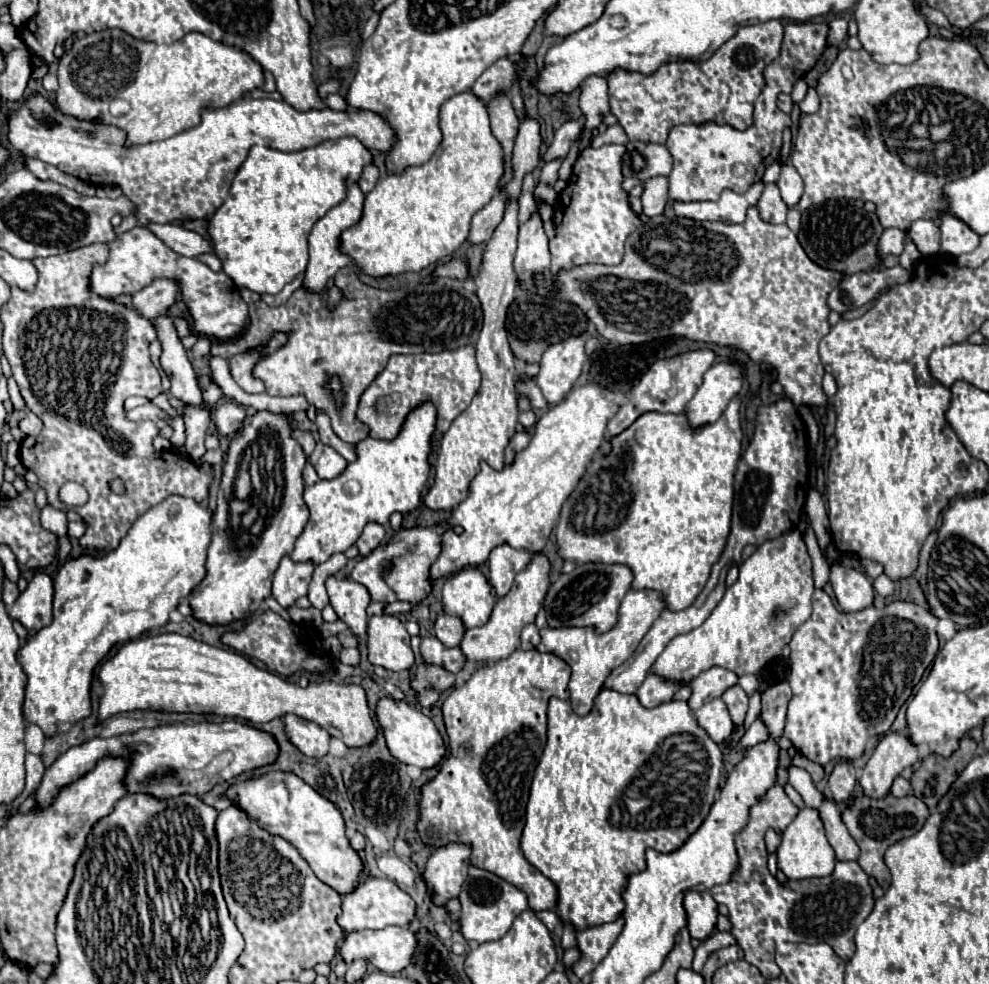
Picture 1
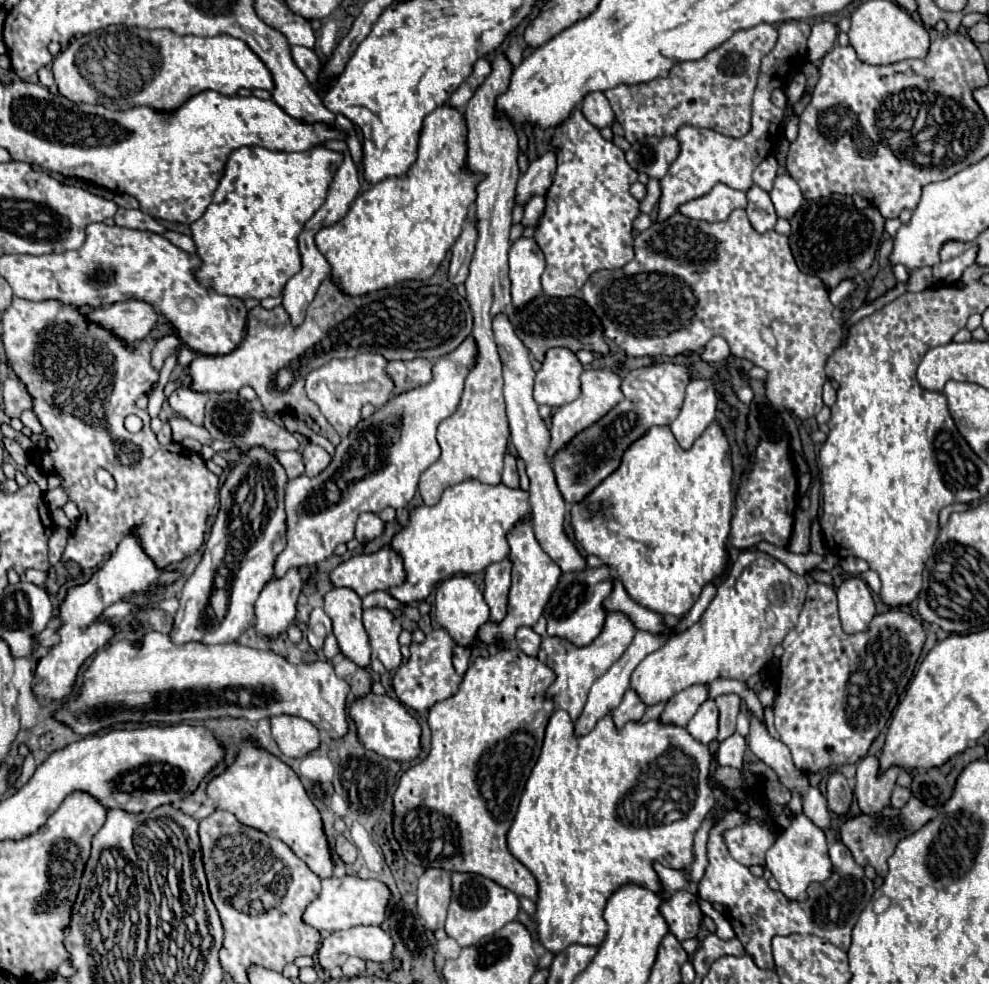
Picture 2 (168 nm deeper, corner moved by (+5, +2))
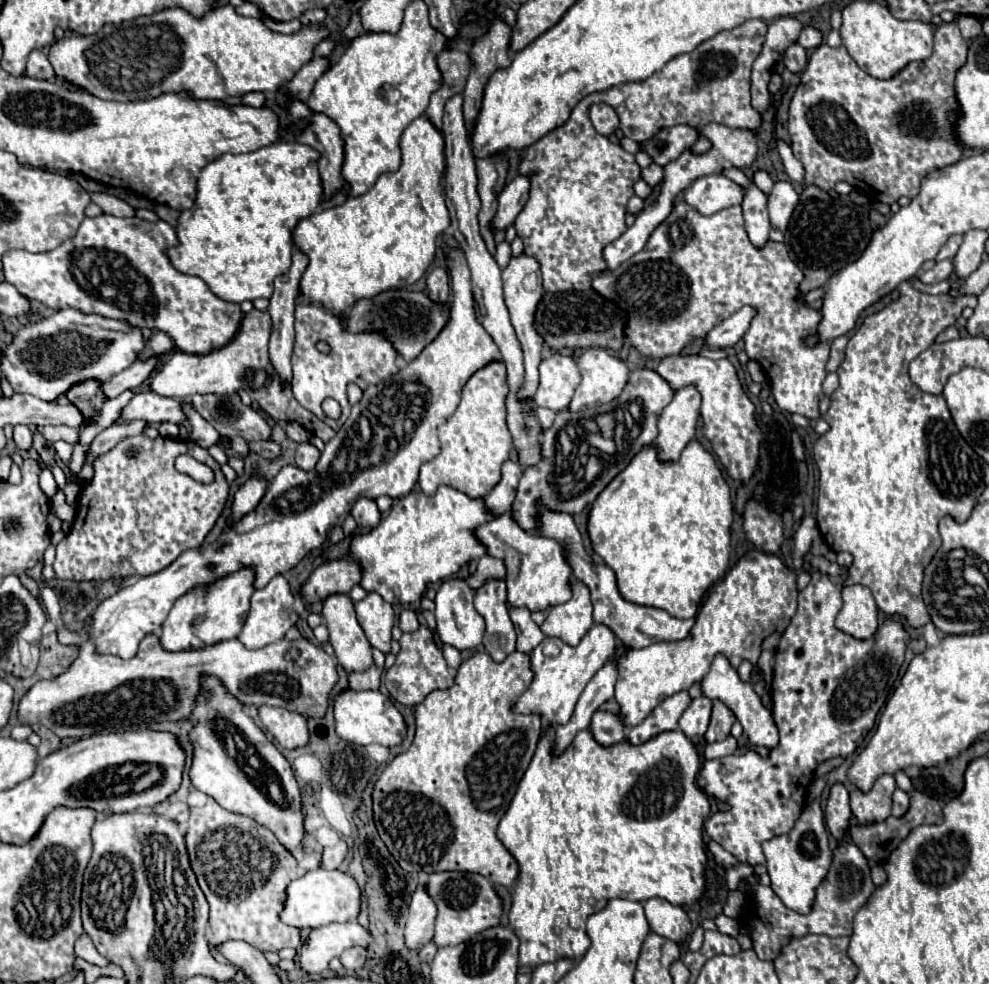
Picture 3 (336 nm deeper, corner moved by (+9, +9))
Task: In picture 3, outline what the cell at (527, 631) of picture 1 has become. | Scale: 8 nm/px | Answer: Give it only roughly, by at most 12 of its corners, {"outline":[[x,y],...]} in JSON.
{"outline":[[511,607],[517,651],[531,653],[545,635],[525,607]]}

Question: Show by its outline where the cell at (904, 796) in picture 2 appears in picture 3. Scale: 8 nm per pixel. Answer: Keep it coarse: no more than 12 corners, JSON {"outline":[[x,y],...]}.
{"outline":[[893,793],[893,817],[903,817],[909,809],[909,795]]}

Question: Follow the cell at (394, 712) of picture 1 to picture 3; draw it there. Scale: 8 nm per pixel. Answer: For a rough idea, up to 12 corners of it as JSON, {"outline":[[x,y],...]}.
{"outline":[[381,691],[333,699],[335,733],[353,745],[403,741],[405,721]]}

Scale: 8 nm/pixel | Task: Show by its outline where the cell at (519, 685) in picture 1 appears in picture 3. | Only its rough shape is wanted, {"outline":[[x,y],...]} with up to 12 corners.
{"outline":[[475,653],[373,785],[403,871],[505,887],[495,831],[541,737],[533,671]]}

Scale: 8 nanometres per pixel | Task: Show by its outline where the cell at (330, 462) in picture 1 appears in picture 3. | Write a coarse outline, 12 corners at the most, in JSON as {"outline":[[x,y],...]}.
{"outline":[[299,443],[295,461],[303,471],[311,471],[319,461],[319,449]]}

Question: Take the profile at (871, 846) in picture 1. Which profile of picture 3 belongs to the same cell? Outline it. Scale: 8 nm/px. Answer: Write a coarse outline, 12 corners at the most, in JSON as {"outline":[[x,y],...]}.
{"outline":[[911,793],[901,819],[851,827],[867,859],[885,859],[917,825],[939,825],[941,805]]}

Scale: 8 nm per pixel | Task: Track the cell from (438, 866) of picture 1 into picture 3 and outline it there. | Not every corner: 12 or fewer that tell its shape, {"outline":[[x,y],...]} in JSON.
{"outline":[[417,887],[405,925],[405,947],[419,951],[433,939],[437,907]]}

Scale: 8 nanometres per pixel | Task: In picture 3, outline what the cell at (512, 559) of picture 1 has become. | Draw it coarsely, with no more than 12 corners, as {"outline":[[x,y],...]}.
{"outline":[[489,579],[475,591],[487,625],[483,645],[501,663],[515,651],[515,629],[505,581]]}

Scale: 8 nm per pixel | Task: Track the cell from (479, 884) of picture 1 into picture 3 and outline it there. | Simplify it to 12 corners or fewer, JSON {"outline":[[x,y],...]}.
{"outline":[[431,873],[437,947],[499,925],[501,899],[477,873]]}

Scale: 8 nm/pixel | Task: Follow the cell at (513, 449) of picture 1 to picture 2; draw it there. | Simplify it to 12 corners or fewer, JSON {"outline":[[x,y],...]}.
{"outline":[[505,454],[503,482],[511,488],[519,486],[515,456]]}

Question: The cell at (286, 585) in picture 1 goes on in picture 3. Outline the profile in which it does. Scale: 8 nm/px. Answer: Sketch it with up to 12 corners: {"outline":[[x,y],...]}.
{"outline":[[285,577],[253,593],[239,641],[259,649],[297,623]]}

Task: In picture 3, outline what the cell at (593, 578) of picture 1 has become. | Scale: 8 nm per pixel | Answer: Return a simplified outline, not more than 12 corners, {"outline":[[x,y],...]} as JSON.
{"outline":[[573,581],[573,597],[549,609],[547,637],[577,645],[593,627],[589,589]]}

